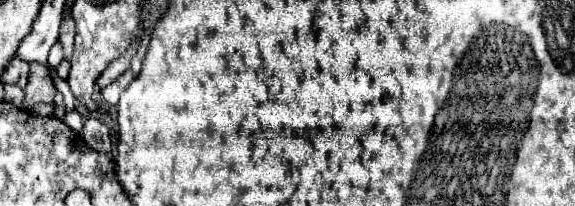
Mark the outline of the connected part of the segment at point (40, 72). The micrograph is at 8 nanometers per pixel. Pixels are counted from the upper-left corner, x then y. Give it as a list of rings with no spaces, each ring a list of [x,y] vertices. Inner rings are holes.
[[[30,63],[30,77],[24,93],[26,93],[24,109],[32,109],[36,103],[52,103],[56,95],[56,87],[52,83],[52,77],[46,65]]]

